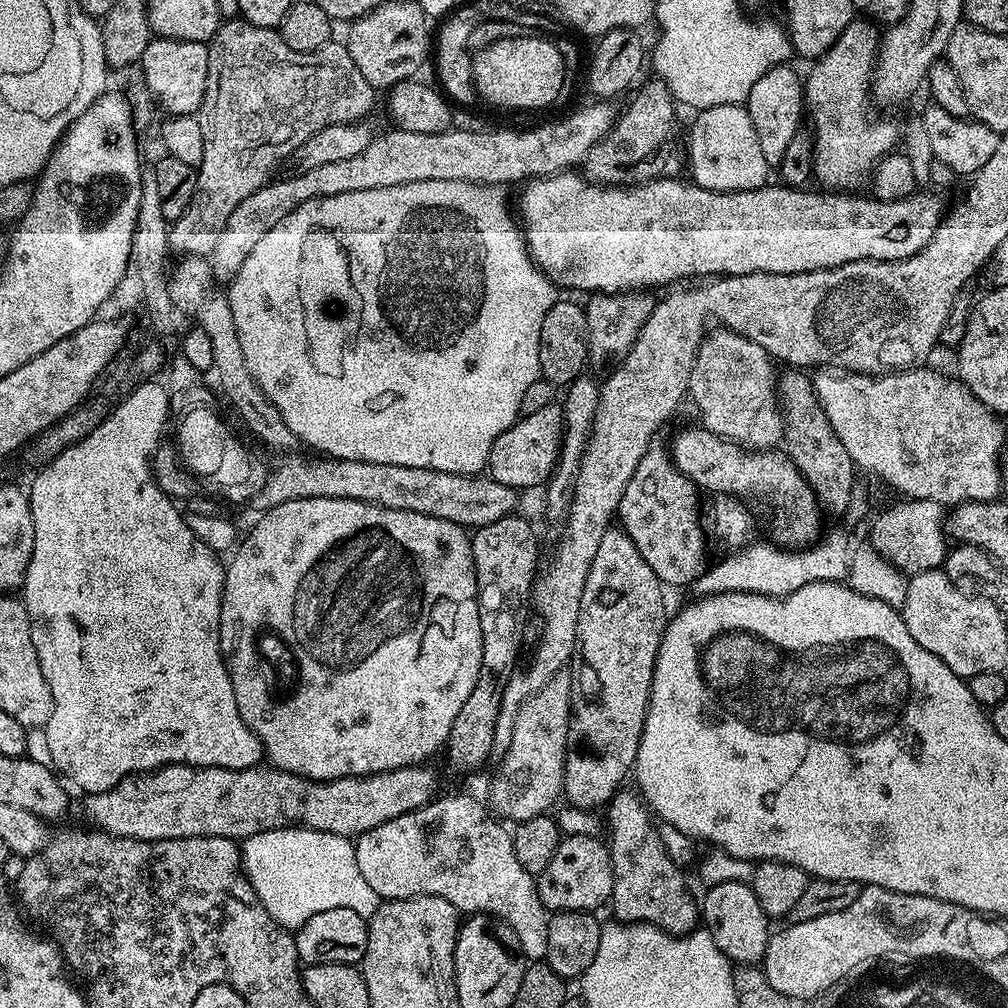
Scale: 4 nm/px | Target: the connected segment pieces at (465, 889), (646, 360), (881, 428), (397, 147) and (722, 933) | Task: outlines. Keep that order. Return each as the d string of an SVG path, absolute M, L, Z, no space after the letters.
M442 796L425 804L423 808L416 808L390 822L382 822L382 826L374 826L374 830L359 836L355 845L362 878L370 882L370 890L374 890L381 901L405 900L411 896L437 896L446 898L446 902L456 907L457 913L493 917L511 928L516 935L519 951L529 961L543 961L548 954L550 916L536 893L536 880L522 870L522 862L518 862L518 854L514 854L512 832L504 832L505 825L493 818L489 809L483 803L480 805L474 797Z
M855 260L849 264L838 264L835 268L816 268L812 272L795 272L794 274L770 274L769 272L755 272L754 274L746 274L745 276L726 276L723 278L716 278L711 281L712 284L709 288L684 288L681 292L672 292L669 294L665 300L657 299L652 305L652 313L650 318L646 318L646 322L640 325L640 333L638 338L632 343L632 348L627 352L624 357L615 365L616 373L609 378L608 381L603 381L602 387L600 389L600 401L596 407L596 413L592 419L592 435L588 437L588 444L584 447L584 456L580 460L580 468L576 472L576 479L572 485L572 491L570 493L570 499L568 501L568 511L563 517L562 525L564 524L564 541L556 548L556 557L548 564L548 569L544 572L544 577L537 579L533 583L532 591L530 593L531 603L534 605L536 603L536 612L538 615L544 619L544 625L540 628L540 645L532 652L532 660L528 666L530 673L527 676L521 671L522 669L516 668L509 673L508 681L502 686L500 695L500 708L498 718L495 720L495 730L492 735L492 751L495 755L501 756L510 746L510 739L513 738L513 726L514 718L518 716L518 712L522 705L536 692L540 692L541 689L545 687L551 680L552 676L558 672L565 669L565 664L572 656L577 655L576 650L576 631L578 630L578 610L580 609L580 603L582 602L582 590L586 586L586 574L590 574L590 562L594 562L594 554L598 554L598 542L602 542L602 534L605 529L610 526L613 518L617 515L618 509L620 507L620 495L624 492L626 486L630 482L630 478L634 474L634 470L638 466L638 462L642 460L645 453L648 452L650 443L652 441L652 435L659 430L660 426L667 422L672 415L676 412L676 407L680 404L680 399L685 399L688 390L688 379L692 373L692 363L696 360L696 355L700 349L701 342L704 341L706 333L713 327L723 326L727 331L737 332L739 336L745 336L750 338L750 342L754 342L758 346L762 346L766 349L769 356L775 358L777 361L785 360L785 365L788 366L806 366L806 342L814 344L812 336L814 336L814 330L812 330L812 320L815 317L815 311L820 303L820 298L824 296L824 292L832 286L838 286L838 284L848 284L850 288L854 288L854 282L858 282L860 278L866 278L866 280L876 280L876 282L884 282L888 280L888 276L884 276L884 268L876 268L876 262L874 264L868 264L865 260Z
M921 366L911 368L908 372L889 372L882 376L869 376L858 372L841 374L836 370L820 370L817 376L811 377L812 389L816 392L818 402L842 446L846 446L846 454L850 454L853 465L857 469L865 468L868 472L873 472L876 476L881 476L888 484L893 484L898 491L904 492L905 497L914 500L929 500L938 502L942 506L955 506L966 504L969 500L995 500L1001 495L1000 490L1000 454L1005 451L1004 444L1004 424L999 415L987 408L986 405L973 394L971 390L965 388L959 379L951 380L948 376L939 376L936 372L931 372L931 367Z
M604 100L592 103L564 118L526 130L451 128L438 134L418 134L417 131L390 128L390 131L373 137L371 144L352 158L295 173L290 178L269 181L238 204L221 234L218 234L214 250L208 257L213 279L219 283L222 281L222 284L229 283L242 268L250 252L260 244L266 231L273 229L298 205L318 197L426 180L466 180L489 186L505 186L510 182L533 180L567 171L579 165L593 145L605 138L615 123L616 112L608 105L611 103Z
M728 881L709 887L702 900L702 924L714 938L718 950L728 957L733 965L759 965L768 949L770 917L758 906L751 883L745 881Z

